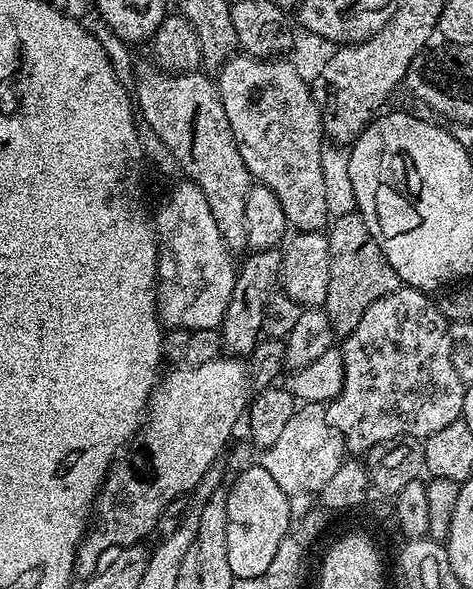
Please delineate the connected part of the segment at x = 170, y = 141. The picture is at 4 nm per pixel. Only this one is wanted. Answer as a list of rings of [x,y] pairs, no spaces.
[[[140,62],[135,69],[133,80],[133,99],[137,104],[138,114],[142,122],[149,124],[153,133],[161,137],[161,141],[175,158],[178,170],[183,170],[188,180],[198,185],[201,193],[205,193],[205,201],[209,201],[209,213],[213,213],[213,221],[217,221],[217,229],[225,241],[228,251],[238,253],[247,247],[245,237],[245,197],[253,185],[251,174],[245,169],[245,161],[241,161],[241,153],[233,141],[229,129],[229,121],[225,117],[225,109],[219,100],[219,88],[214,78],[206,79],[194,71],[164,71],[154,62]]]

